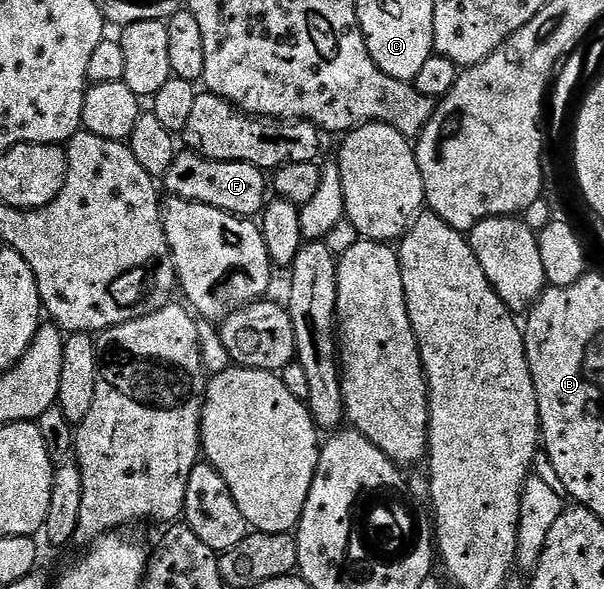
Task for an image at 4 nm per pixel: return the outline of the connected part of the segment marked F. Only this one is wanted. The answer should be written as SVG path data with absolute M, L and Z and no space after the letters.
M192 151L178 152L171 163L171 171L163 178L163 185L174 197L182 197L195 203L210 205L233 213L237 217L253 219L264 210L267 204L266 170L255 167L251 163L235 163L234 161L207 161Z

